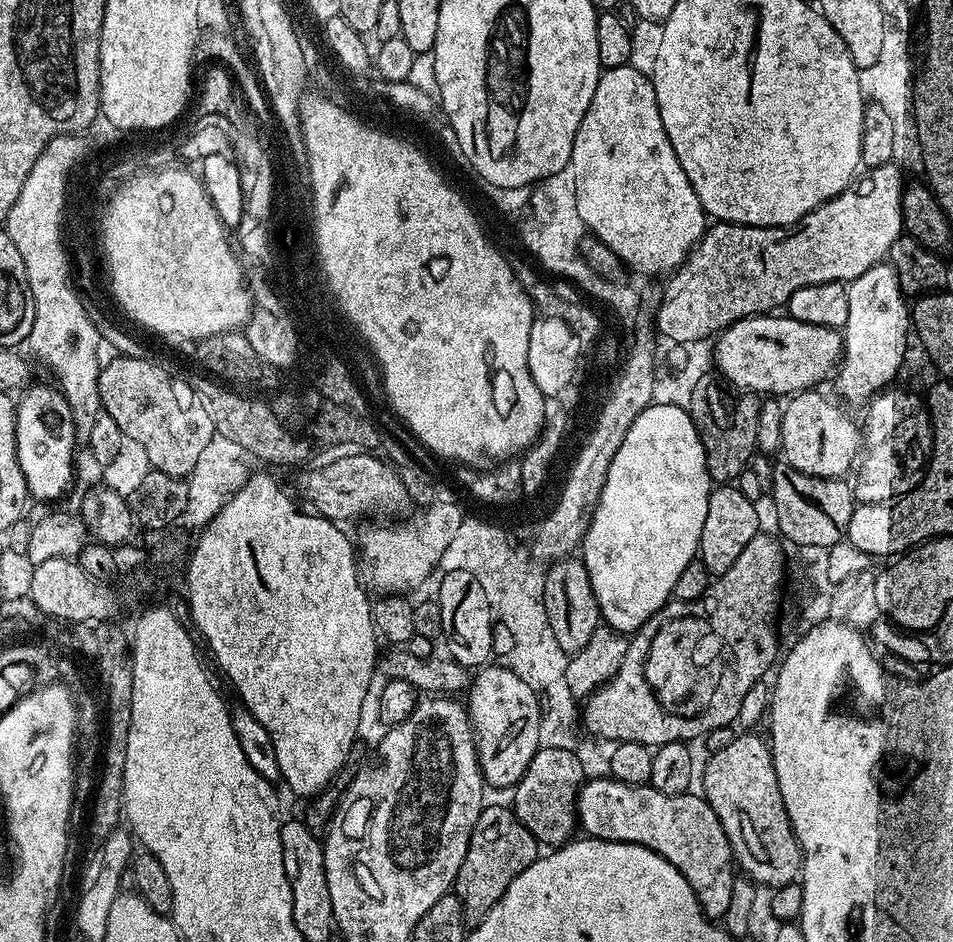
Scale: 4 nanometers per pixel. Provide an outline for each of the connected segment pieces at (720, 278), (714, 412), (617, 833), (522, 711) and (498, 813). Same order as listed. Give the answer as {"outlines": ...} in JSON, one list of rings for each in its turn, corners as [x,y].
{"outlines":[[[[896,162],[880,165],[877,168],[869,168],[863,174],[857,175],[856,179],[848,185],[846,190],[839,192],[834,198],[830,198],[822,206],[818,206],[814,210],[810,210],[810,214],[806,214],[798,222],[794,222],[789,228],[755,228],[754,226],[746,226],[745,224],[725,224],[723,222],[713,223],[711,226],[705,227],[704,236],[692,253],[685,258],[684,263],[667,277],[664,284],[664,297],[660,303],[655,316],[655,327],[657,333],[661,337],[669,336],[669,341],[692,346],[695,340],[704,340],[715,337],[717,334],[729,328],[736,320],[741,320],[747,316],[762,316],[771,313],[773,310],[780,310],[785,307],[790,298],[790,294],[794,294],[794,290],[802,290],[802,286],[818,286],[822,282],[847,282],[858,278],[858,274],[866,274],[866,270],[870,270],[870,266],[881,263],[891,253],[892,244],[904,232],[904,219],[902,218],[902,194],[906,187],[906,179],[900,173],[900,168]]],[[[692,388],[690,405],[692,421],[706,450],[706,466],[710,478],[720,486],[728,486],[749,471],[757,451],[756,431],[761,401],[751,392],[741,391],[736,397],[724,396],[716,388]]],[[[588,778],[580,788],[580,797],[576,799],[576,814],[579,827],[585,828],[588,831],[585,833],[593,840],[615,840],[621,844],[637,844],[666,858],[666,862],[670,862],[670,866],[674,866],[674,870],[678,870],[678,874],[682,874],[682,878],[690,882],[708,918],[719,921],[724,917],[726,910],[729,909],[737,873],[734,871],[732,847],[726,838],[726,830],[722,830],[718,814],[714,814],[714,810],[703,795],[671,796],[662,794],[648,784],[627,784],[611,778]]],[[[492,662],[487,666],[481,667],[479,671],[472,677],[471,685],[466,693],[466,707],[468,710],[468,719],[472,722],[472,730],[476,737],[476,757],[480,763],[480,773],[484,776],[485,785],[491,786],[492,784],[496,788],[505,788],[505,790],[511,789],[522,778],[522,774],[526,774],[526,766],[530,766],[530,762],[534,758],[534,754],[539,750],[539,724],[541,714],[541,701],[537,698],[526,682],[522,682],[522,678],[518,674],[511,671],[507,666],[501,666],[499,663]]],[[[489,803],[480,812],[478,822],[470,834],[470,846],[466,846],[466,858],[456,875],[454,895],[462,902],[464,919],[475,926],[490,914],[490,910],[506,894],[506,886],[538,859],[538,842],[526,826],[516,817],[511,807]]]]}

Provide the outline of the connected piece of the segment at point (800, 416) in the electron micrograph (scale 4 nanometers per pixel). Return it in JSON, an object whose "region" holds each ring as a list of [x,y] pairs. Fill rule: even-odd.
{"region":[[[820,390],[798,392],[783,405],[779,451],[784,454],[786,463],[802,474],[824,479],[844,478],[853,471],[857,463],[862,447],[862,432],[857,421],[855,424],[843,412],[845,409],[829,396],[823,396]]]}

